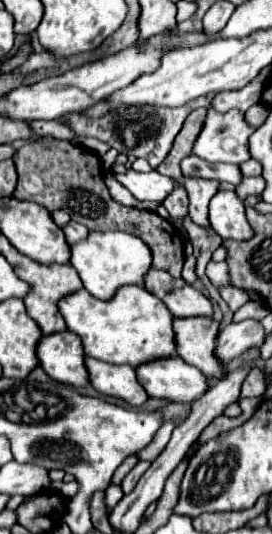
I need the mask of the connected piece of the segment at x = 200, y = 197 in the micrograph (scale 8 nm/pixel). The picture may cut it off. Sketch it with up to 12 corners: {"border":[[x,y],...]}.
{"border":[[182,180],[190,198],[188,216],[210,228],[208,202],[218,182]]}

